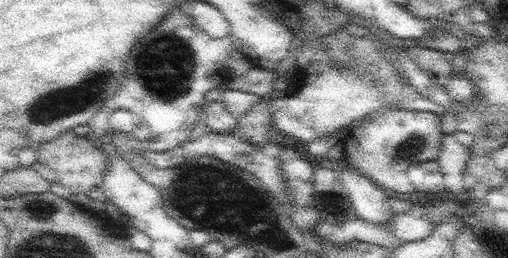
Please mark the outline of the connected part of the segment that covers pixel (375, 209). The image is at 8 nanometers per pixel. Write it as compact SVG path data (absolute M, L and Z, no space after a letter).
M353 165L341 170L339 176L350 193L357 216L375 224L387 223L395 217L385 188L371 177L359 173Z

